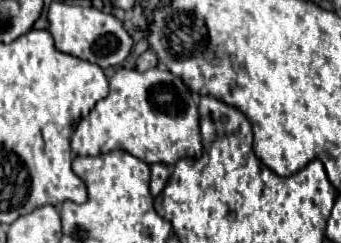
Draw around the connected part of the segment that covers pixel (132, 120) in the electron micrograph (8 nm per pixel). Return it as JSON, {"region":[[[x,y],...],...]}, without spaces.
{"region":[[[126,68],[118,70],[110,78],[108,96],[98,100],[98,104],[90,110],[86,118],[80,120],[72,134],[72,152],[78,156],[100,156],[112,150],[126,150],[146,164],[166,166],[172,166],[186,156],[198,156],[198,152],[202,152],[202,140],[198,132],[198,100],[194,100],[194,94],[178,76],[164,68],[150,68],[146,72]]]}

